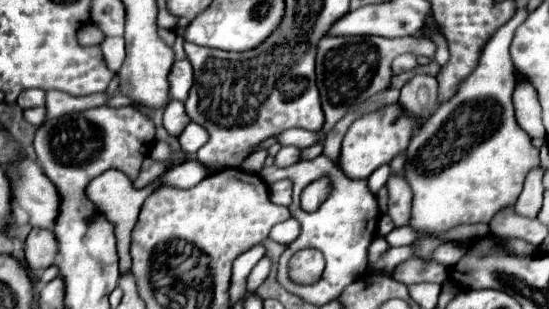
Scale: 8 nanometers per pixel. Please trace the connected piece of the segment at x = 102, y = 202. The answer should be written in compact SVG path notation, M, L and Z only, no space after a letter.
M110 169L110 171L104 171L102 175L94 177L88 183L88 187L86 187L86 197L94 203L96 211L102 213L114 225L114 235L116 235L116 243L118 243L118 257L120 257L120 271L128 271L130 269L130 253L128 253L130 231L132 231L132 227L134 227L134 223L138 219L138 213L140 213L140 207L142 207L144 199L153 193L156 189L156 183L159 182L154 181L146 186L146 189L134 189L132 181L128 179L126 173Z

